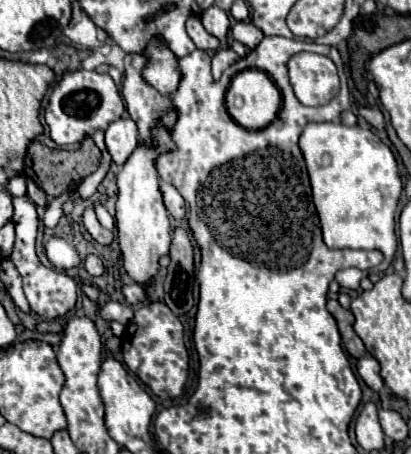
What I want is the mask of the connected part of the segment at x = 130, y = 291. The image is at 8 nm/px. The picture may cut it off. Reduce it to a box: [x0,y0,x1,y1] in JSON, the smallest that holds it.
[122,283,148,305]

